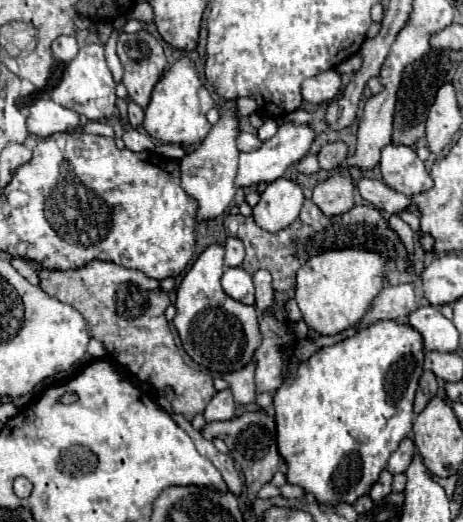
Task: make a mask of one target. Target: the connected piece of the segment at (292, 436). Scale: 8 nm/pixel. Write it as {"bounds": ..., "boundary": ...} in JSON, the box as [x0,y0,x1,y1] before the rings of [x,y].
{"bounds":[274,320,424,506],"boundary":[[[380,320],[360,328],[354,336],[322,348],[300,362],[298,372],[284,380],[274,394],[278,448],[288,464],[288,482],[302,486],[324,506],[334,502],[354,504],[364,492],[368,494],[378,474],[386,468],[390,454],[412,430],[412,404],[422,376],[422,362],[424,346],[420,332],[396,320]]]}

